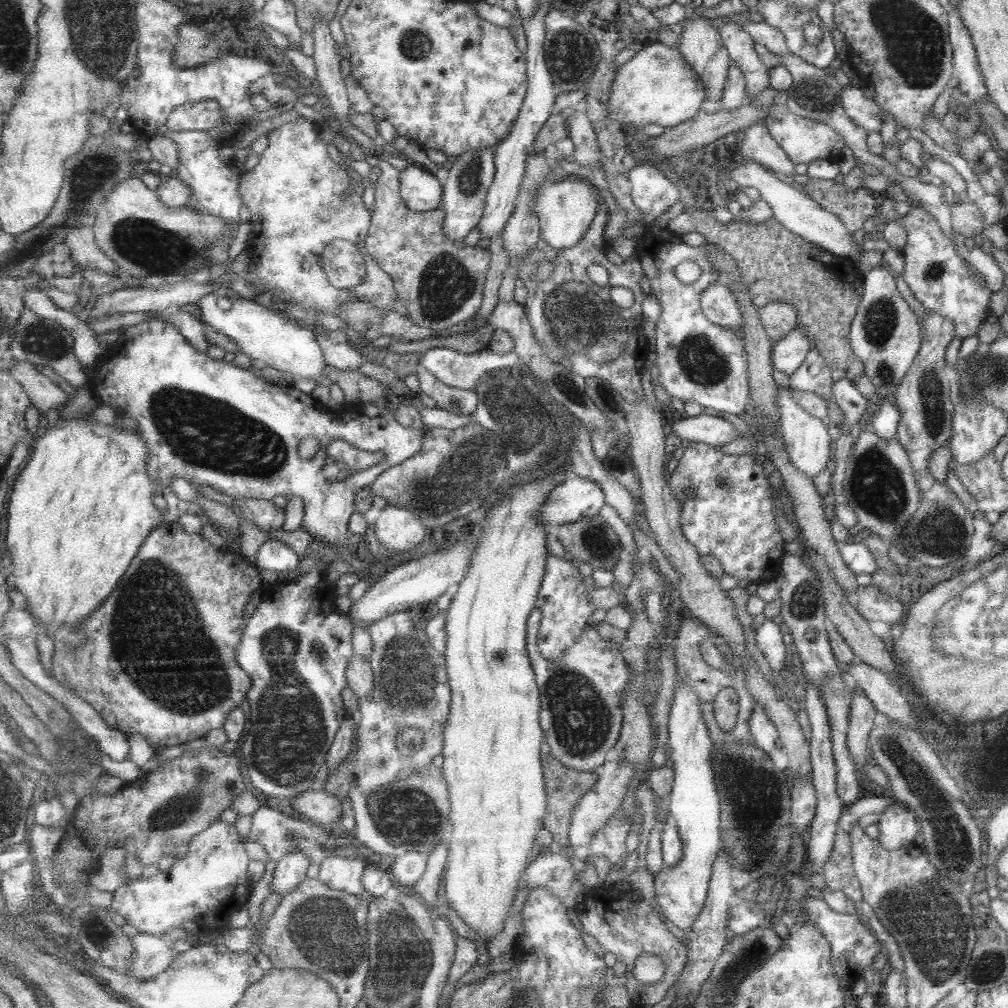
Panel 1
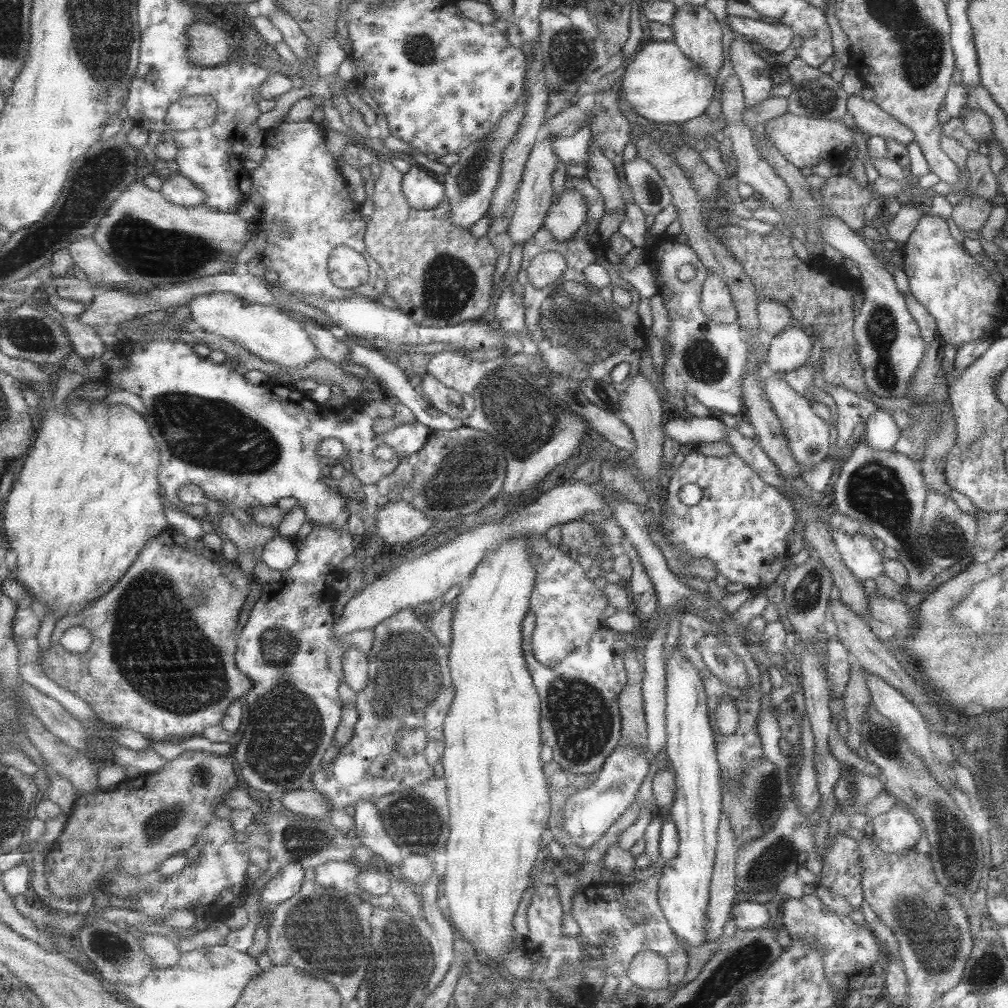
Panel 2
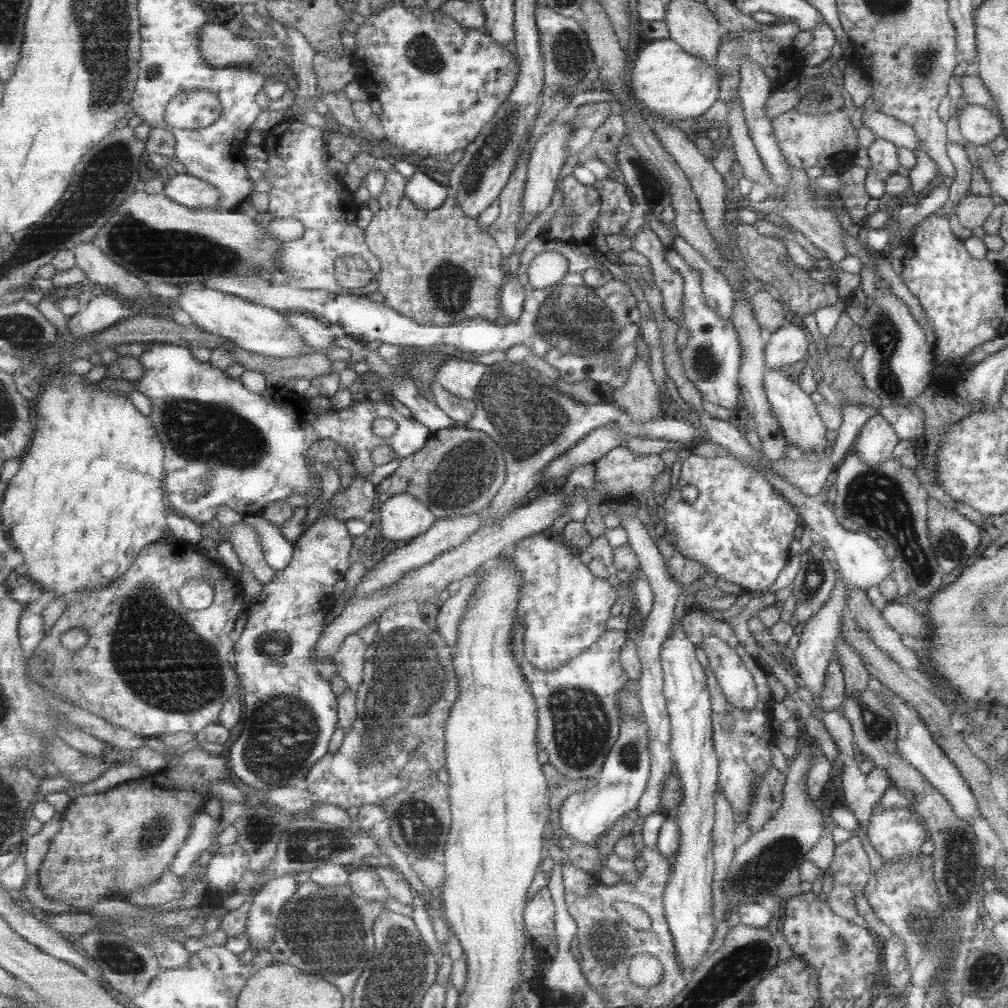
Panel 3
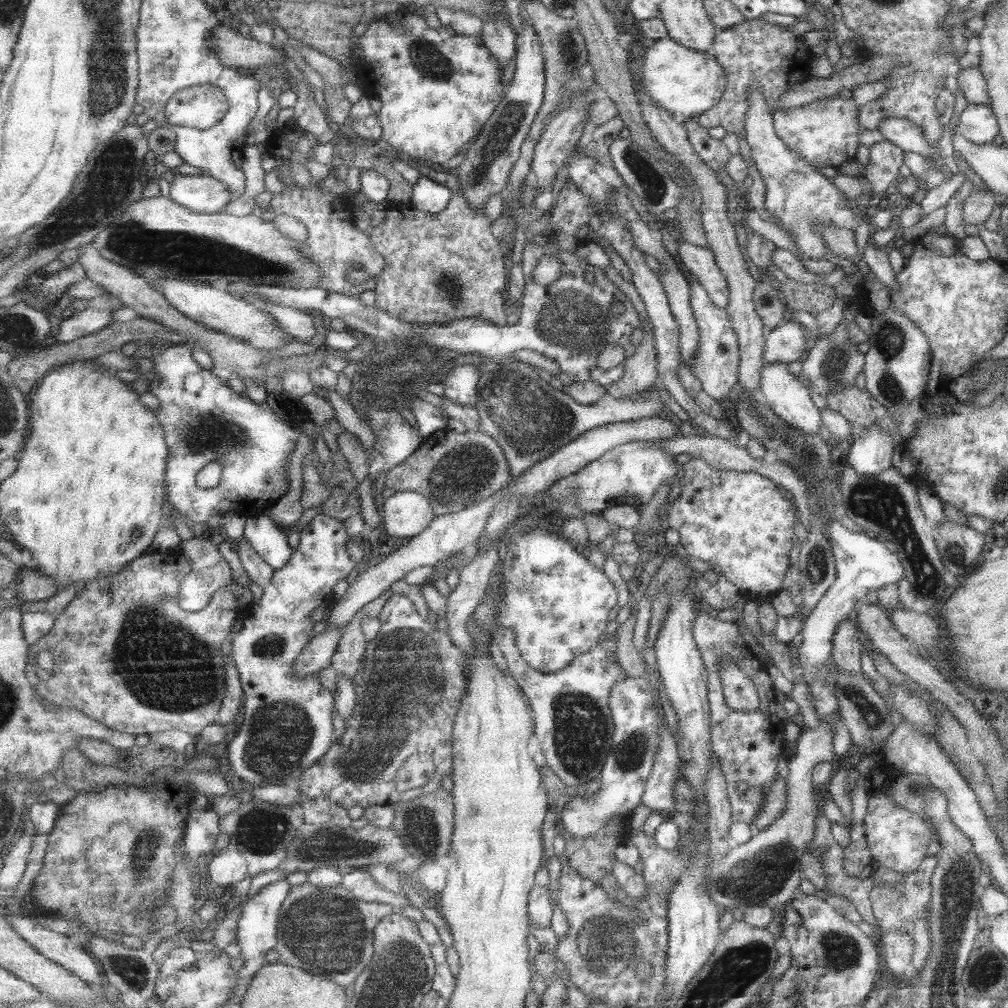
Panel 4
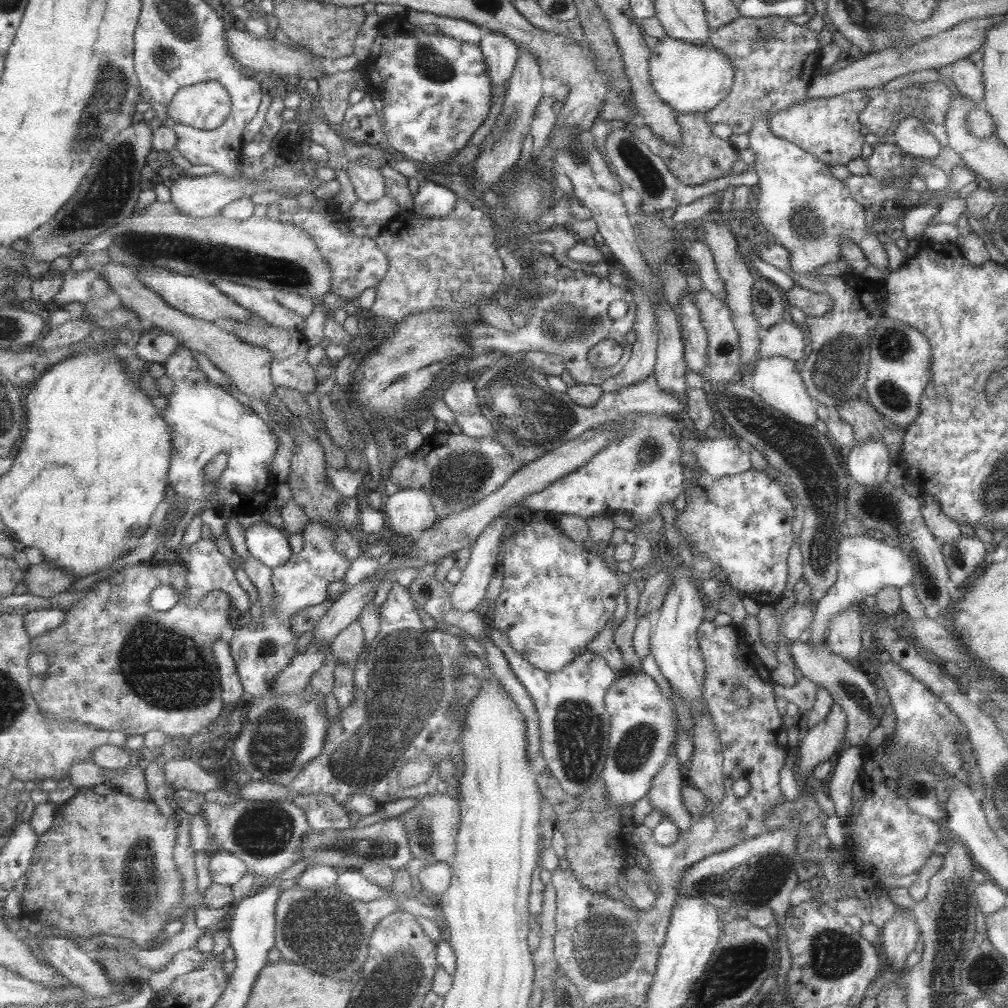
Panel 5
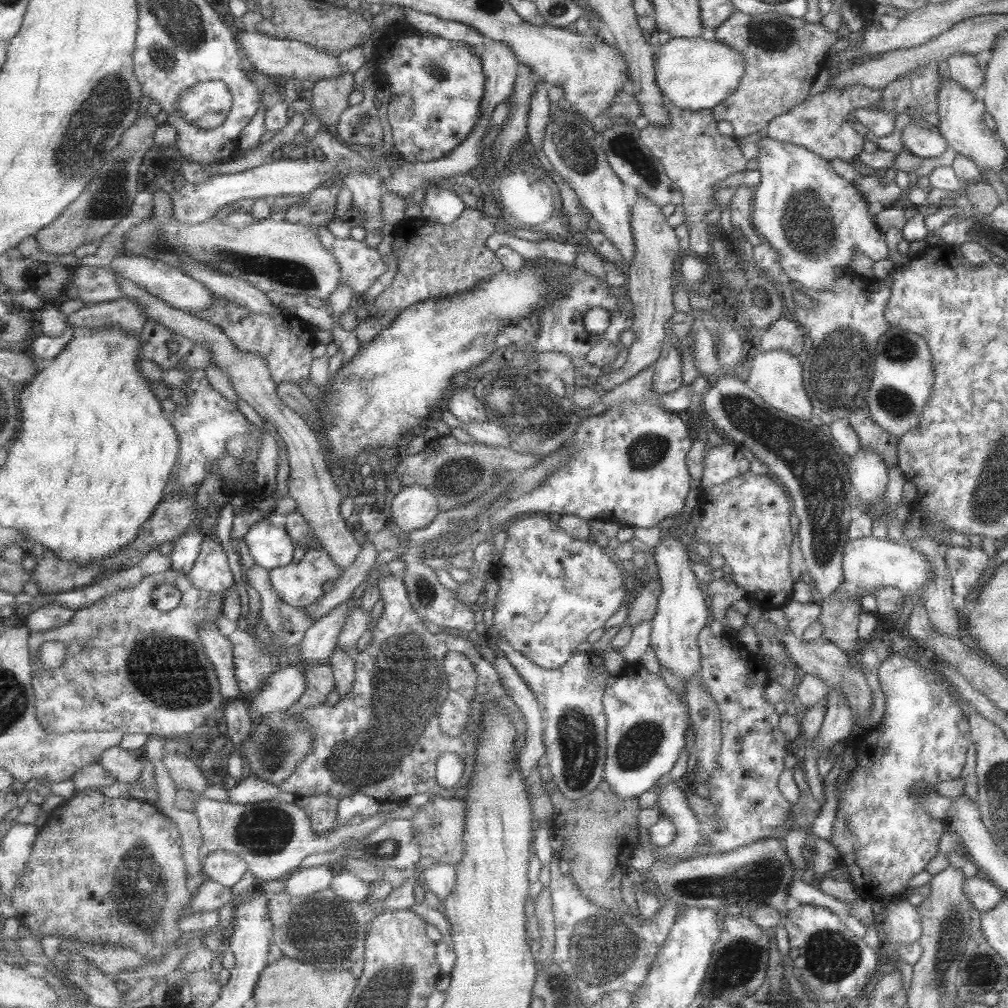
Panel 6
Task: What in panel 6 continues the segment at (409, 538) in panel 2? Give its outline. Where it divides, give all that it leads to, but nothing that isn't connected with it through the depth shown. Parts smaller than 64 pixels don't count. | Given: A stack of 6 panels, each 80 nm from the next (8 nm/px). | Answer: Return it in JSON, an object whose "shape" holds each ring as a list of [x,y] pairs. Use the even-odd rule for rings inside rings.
{"shape":[[[420,484],[402,486],[390,503],[391,521],[403,533],[429,526],[440,513],[438,497]]]}

